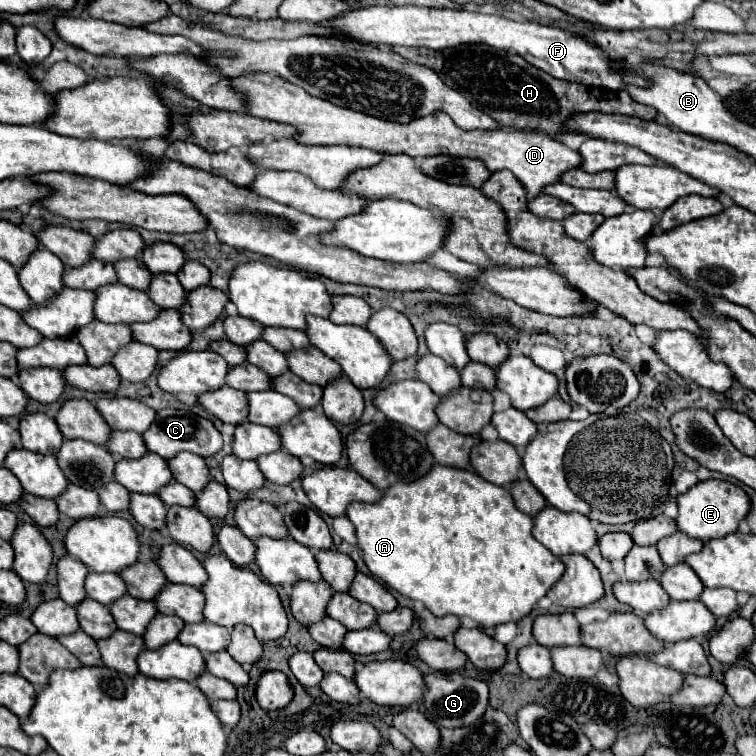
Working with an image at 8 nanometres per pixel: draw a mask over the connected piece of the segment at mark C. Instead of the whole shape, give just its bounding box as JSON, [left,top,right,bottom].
[141,409,223,459]

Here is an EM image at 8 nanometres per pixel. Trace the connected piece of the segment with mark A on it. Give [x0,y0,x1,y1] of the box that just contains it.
[347,465,565,627]

